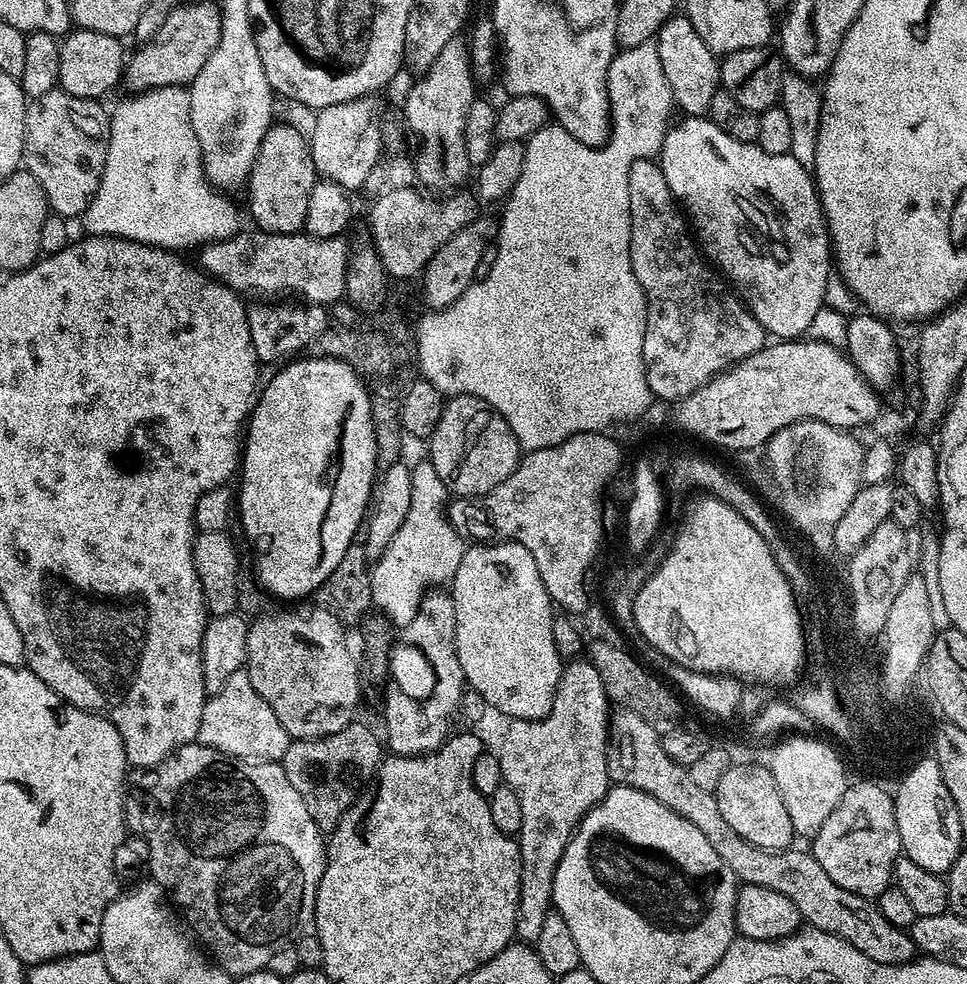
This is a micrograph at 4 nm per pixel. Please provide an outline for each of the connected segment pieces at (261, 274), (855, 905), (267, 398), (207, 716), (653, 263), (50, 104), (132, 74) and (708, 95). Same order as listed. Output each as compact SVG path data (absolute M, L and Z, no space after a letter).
M241 230L229 240L203 245L198 252L199 271L244 298L280 298L285 292L288 295L285 297L299 298L308 304L332 306L345 295L343 239L318 240L303 231L290 234L251 231Z
M617 707L611 713L608 725L608 779L613 785L642 790L652 798L658 798L662 806L670 806L674 814L682 814L686 822L694 822L694 826L706 834L710 846L714 846L722 862L734 870L741 885L766 886L770 890L778 890L778 894L786 894L786 898L798 906L805 925L850 942L850 946L866 954L866 958L874 958L874 962L909 964L917 959L918 949L911 931L894 926L886 914L882 914L879 903L869 897L842 890L842 886L835 884L830 874L818 866L811 851L799 852L799 847L793 846L782 852L771 852L734 834L718 810L715 795L699 788L691 780L687 767L674 762L674 758L666 754L661 733L656 733L656 728L653 721L642 718L629 708Z
M308 354L303 358L292 358L274 374L274 378L259 389L258 399L246 424L246 435L242 440L242 463L238 468L238 524L244 527L244 536L252 543L252 556L256 559L256 580L272 596L284 600L280 602L300 602L311 592L316 592L327 585L334 566L342 562L342 554L357 539L366 520L368 502L372 499L372 485L378 475L376 466L376 432L372 428L370 398L361 373L346 361L330 355Z
M244 670L234 673L226 681L226 686L218 690L218 694L205 699L196 740L214 750L225 752L227 756L253 762L283 761L290 743L289 734L282 722L278 722L274 710L270 710L258 690L254 690L248 673Z
M655 159L639 160L630 166L628 197L632 223L630 266L648 303L648 325L644 339L648 385L657 401L675 402L709 384L719 372L725 372L733 364L739 364L750 354L762 350L766 343L766 333L758 318L754 318L754 314L744 307L744 301L739 295L731 287L716 281L717 273L710 267L693 233L686 227L685 213L670 186L666 186L666 174L662 174Z
M59 90L35 97L27 105L24 113L24 159L22 164L26 171L34 174L34 178L38 178L38 186L42 186L46 194L48 207L57 216L83 217L102 182L110 142L110 112L102 105L100 100L74 98L74 94L66 94Z
M181 3L170 14L170 18L159 28L158 34L137 47L137 52L127 57L123 83L128 84L128 92L139 94L152 88L166 86L187 86L206 66L206 58L214 54L222 38L222 17L219 7L212 4Z
M677 14L668 19L657 32L654 43L662 61L662 70L670 84L673 103L688 116L704 116L720 85L720 63L716 54L693 30L687 15Z

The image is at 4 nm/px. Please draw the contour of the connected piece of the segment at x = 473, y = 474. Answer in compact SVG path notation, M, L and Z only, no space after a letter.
M453 396L443 405L441 417L438 418L432 435L427 437L426 444L428 444L427 463L434 466L434 474L442 478L449 493L456 498L484 497L490 490L494 490L494 486L498 486L498 482L506 482L506 478L514 474L522 455L518 438L514 438L504 416L495 412L486 402L482 402L482 398L473 396Z

